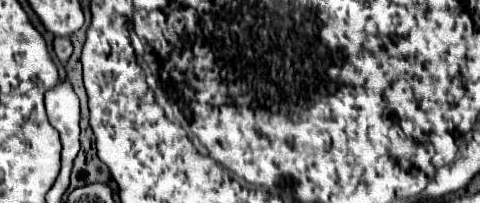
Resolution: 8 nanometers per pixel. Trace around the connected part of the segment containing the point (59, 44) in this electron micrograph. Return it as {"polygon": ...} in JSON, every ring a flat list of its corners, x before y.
{"polygon":[[56,37,54,39,54,53,60,59,60,63,66,63,70,59,70,55,72,55,72,43,70,43,70,39]]}

